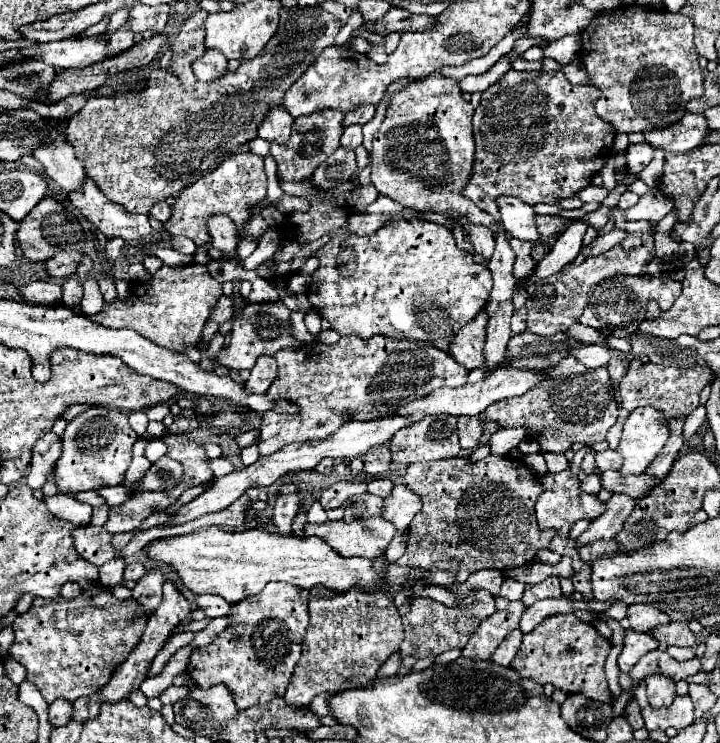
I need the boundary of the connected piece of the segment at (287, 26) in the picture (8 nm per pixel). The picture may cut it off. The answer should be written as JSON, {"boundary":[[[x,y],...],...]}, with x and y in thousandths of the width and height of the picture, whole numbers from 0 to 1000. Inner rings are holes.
{"boundary":[[[446,9],[390,12],[388,42],[354,79],[338,82],[326,98],[315,96],[304,109],[274,109],[265,120],[254,120],[240,98],[213,93],[201,122],[157,133],[126,131],[118,144],[96,160],[93,190],[101,195],[104,211],[115,219],[121,236],[154,271],[171,276],[179,287],[204,289],[215,273],[238,262],[246,265],[260,249],[268,249],[288,230],[301,227],[313,217],[313,209],[343,203],[346,190],[357,184],[357,166],[365,163],[374,144],[393,139],[393,125],[426,96],[432,82],[438,82],[451,63],[465,61],[471,39],[471,26]]]}

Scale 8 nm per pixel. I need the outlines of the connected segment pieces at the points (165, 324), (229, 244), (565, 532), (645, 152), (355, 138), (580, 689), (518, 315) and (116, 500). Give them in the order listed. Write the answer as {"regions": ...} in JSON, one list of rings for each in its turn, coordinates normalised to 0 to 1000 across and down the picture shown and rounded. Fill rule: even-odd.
{"regions":[[[[226,357],[207,373],[207,378],[185,378],[174,402],[160,402],[154,410],[146,408],[143,416],[126,427],[126,432],[156,443],[185,443],[224,467],[254,472],[257,467],[276,464],[282,440],[290,432],[307,397],[307,381],[290,370],[285,357]]],[[[299,289],[293,297],[288,297],[290,314],[293,314],[293,330],[307,335],[313,346],[321,346],[324,354],[335,354],[335,349],[326,346],[326,332],[329,332],[329,308],[321,303],[318,292]]],[[[790,631],[768,639],[768,655],[757,658],[749,669],[749,674],[743,677],[743,690],[746,690],[746,707],[749,712],[771,712],[771,725],[763,731],[763,739],[776,744],[776,747],[790,747],[794,751],[794,763],[799,769],[794,785],[799,795],[810,801],[810,809],[824,809],[822,787],[819,781],[821,764],[807,755],[801,734],[793,734],[796,728],[790,725],[790,715],[793,709],[804,701],[804,699],[818,699],[824,701],[826,696],[838,693],[840,677],[824,666],[824,664],[810,664],[807,661],[807,647],[801,639],[796,639]]],[[[899,192],[874,195],[871,203],[868,203],[868,211],[874,211],[871,219],[868,219],[868,227],[871,230],[879,230],[879,233],[890,233],[901,222],[901,217],[907,214],[907,203],[910,201],[904,195],[899,195]]],[[[485,168],[485,171],[479,171],[476,184],[474,184],[474,198],[479,198],[479,201],[493,201],[493,198],[501,195],[501,190],[504,190],[501,168]]],[[[771,825],[751,836],[738,852],[726,855],[718,884],[710,898],[729,914],[738,914],[749,922],[765,919],[782,933],[810,933],[818,941],[838,946],[851,946],[843,914],[840,914],[840,887],[849,873],[849,865],[838,860],[821,838],[801,833],[796,825]]],[[[724,413],[710,427],[710,445],[713,448],[726,448],[729,443],[732,443],[732,416]]],[[[165,653],[165,655],[149,655],[149,658],[135,658],[135,664],[149,674],[149,680],[165,680],[174,674],[179,666],[179,658]]]]}

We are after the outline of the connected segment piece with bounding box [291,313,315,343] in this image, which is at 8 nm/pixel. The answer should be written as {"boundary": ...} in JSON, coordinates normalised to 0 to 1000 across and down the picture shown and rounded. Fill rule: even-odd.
{"boundary":[[[404,421],[404,432],[407,432],[407,454],[421,459],[421,462],[435,462],[438,454],[432,448],[426,448],[424,437],[421,437],[421,421]]]}

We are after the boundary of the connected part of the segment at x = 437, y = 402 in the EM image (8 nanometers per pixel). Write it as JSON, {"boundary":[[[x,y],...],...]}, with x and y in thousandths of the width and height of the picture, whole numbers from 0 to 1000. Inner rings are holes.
{"boundary":[[[696,491],[685,505],[674,507],[663,515],[649,515],[649,518],[632,521],[632,524],[626,524],[626,521],[604,524],[596,532],[582,534],[582,537],[571,540],[571,542],[565,542],[565,545],[560,545],[560,548],[549,550],[546,556],[538,556],[538,559],[560,559],[571,569],[588,567],[588,561],[596,561],[596,559],[632,559],[632,561],[654,559],[654,561],[663,561],[682,542],[696,540],[696,537],[707,537],[707,534],[715,534],[715,532],[726,532],[735,521],[740,521],[749,513],[751,513],[751,505],[746,505],[746,502],[735,502],[729,497],[704,497],[704,491]]]}

